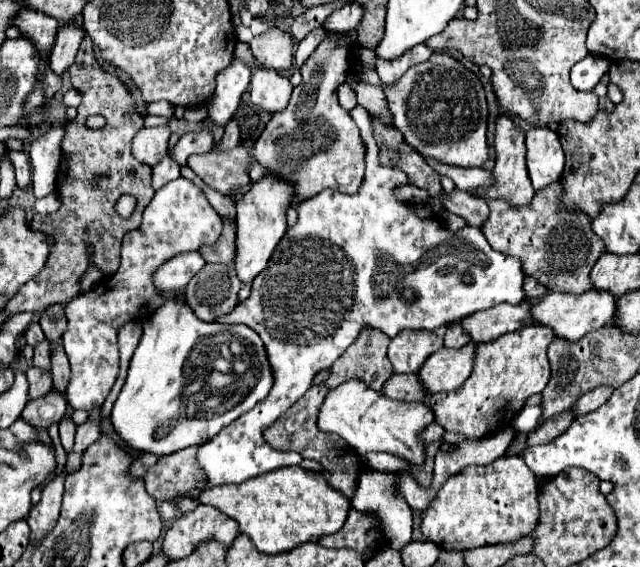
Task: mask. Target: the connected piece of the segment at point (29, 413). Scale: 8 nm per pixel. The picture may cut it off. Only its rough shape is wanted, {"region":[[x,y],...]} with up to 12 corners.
{"region":[[50,392],[30,400],[22,420],[48,430],[66,416],[64,396]]}

